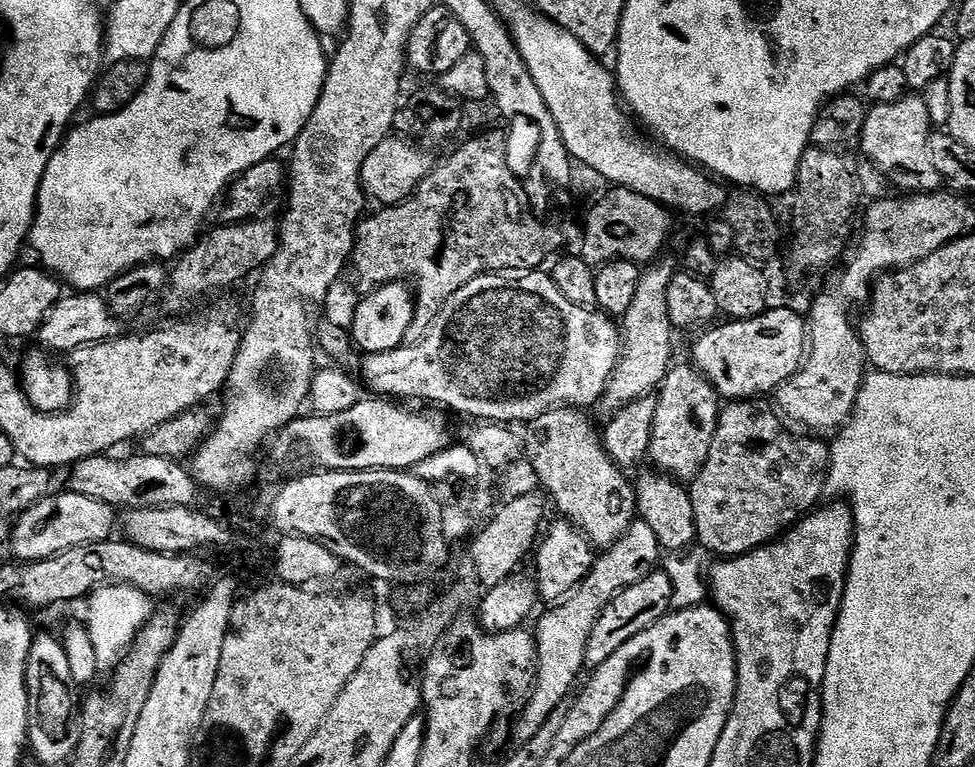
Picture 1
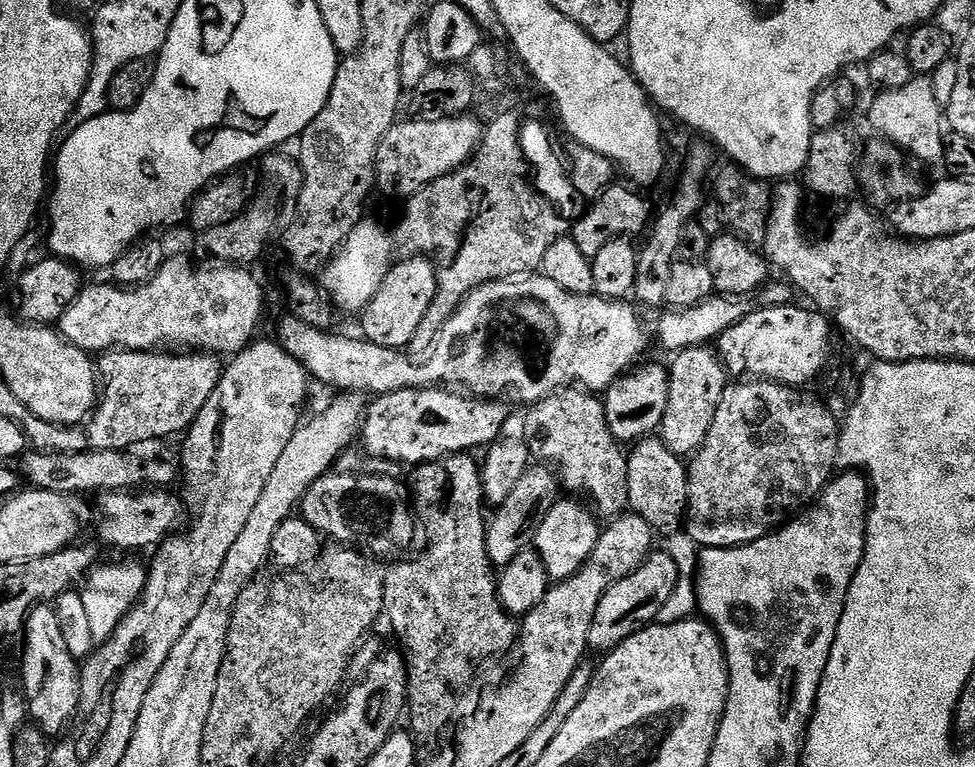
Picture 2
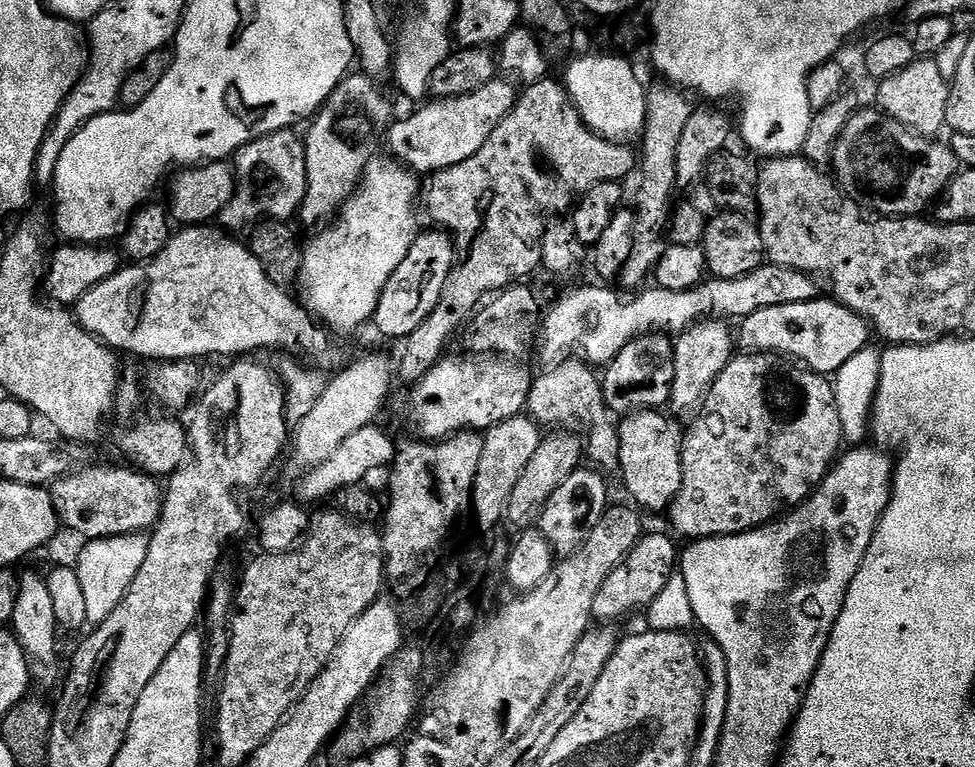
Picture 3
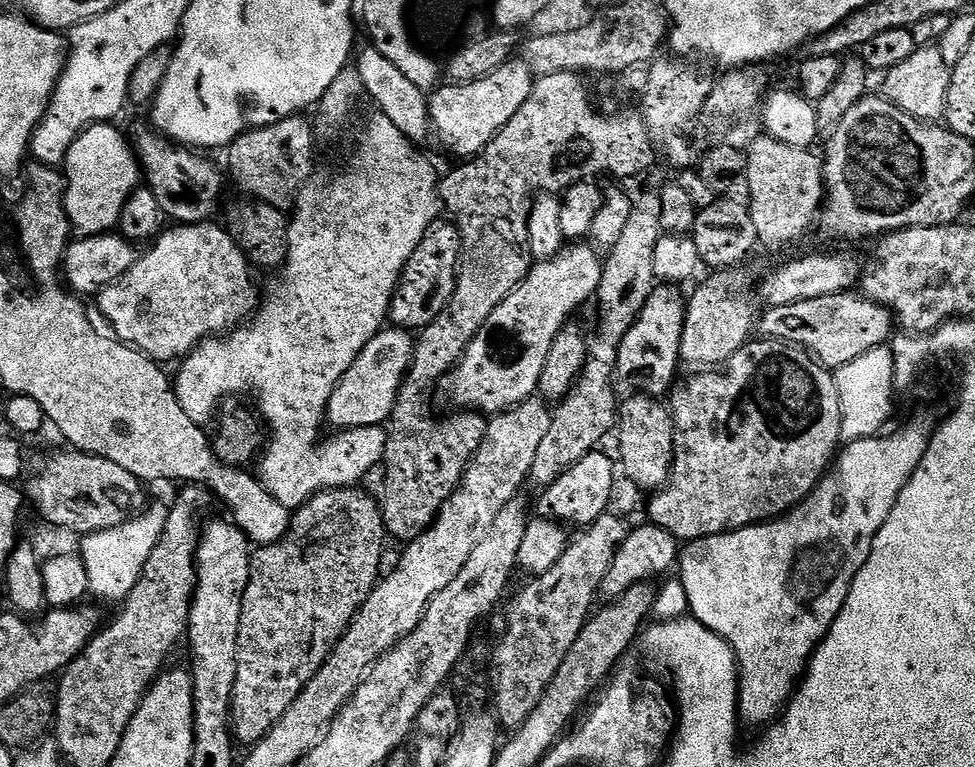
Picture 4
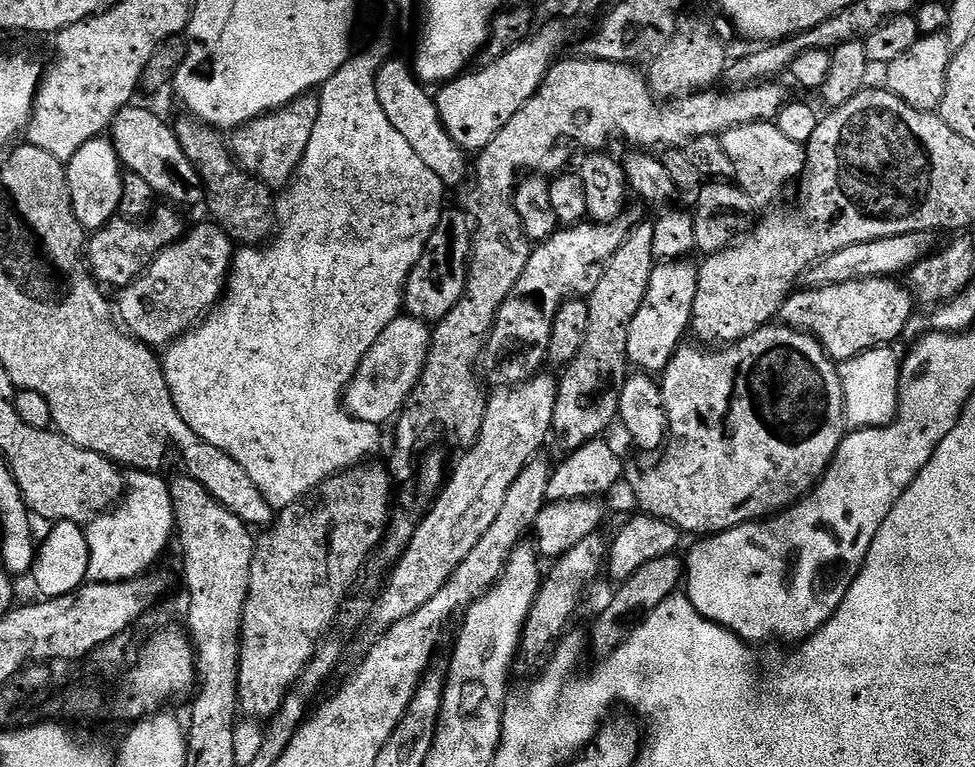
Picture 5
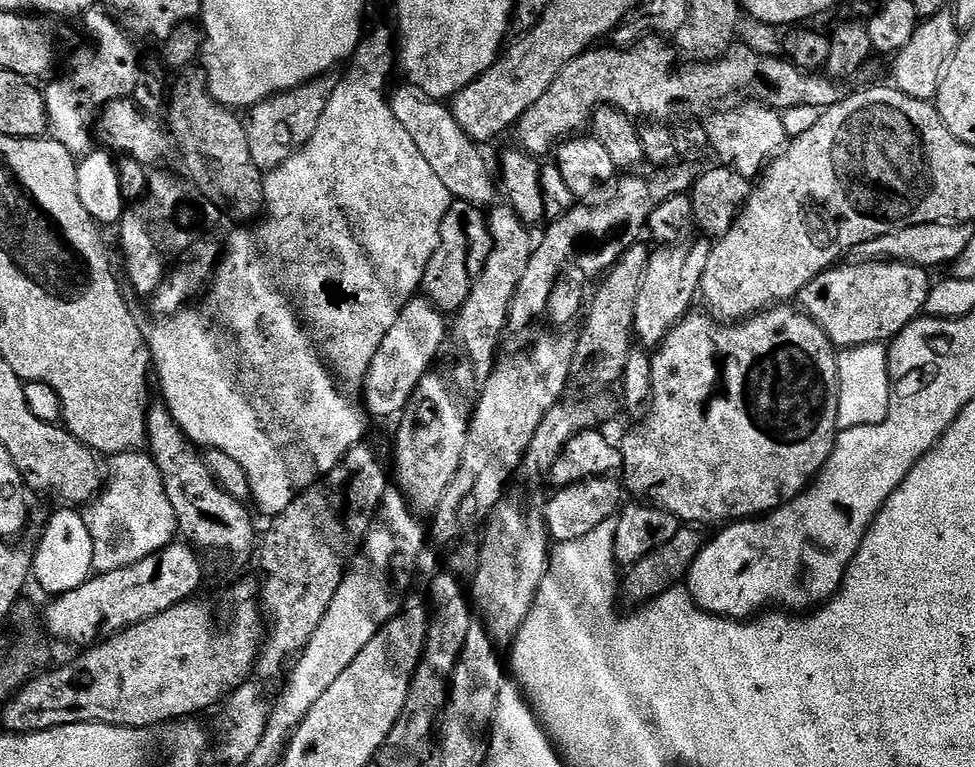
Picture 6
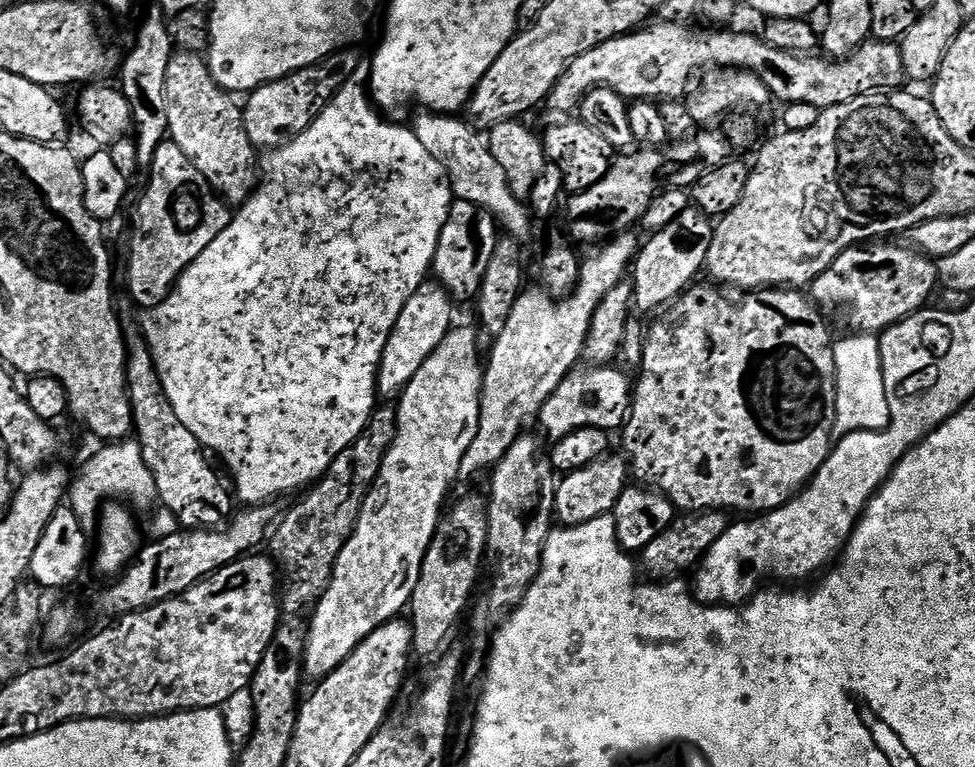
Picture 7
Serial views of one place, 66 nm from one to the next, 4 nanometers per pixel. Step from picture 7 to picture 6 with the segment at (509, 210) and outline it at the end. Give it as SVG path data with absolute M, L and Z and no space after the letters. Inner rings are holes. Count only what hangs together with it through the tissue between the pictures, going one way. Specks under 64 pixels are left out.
M403 87L390 92L394 118L402 122L403 129L406 134L410 134L414 146L418 146L422 158L430 162L434 174L442 178L446 190L450 190L456 200L464 200L467 204L477 206L485 206L484 204L488 203L491 205L491 200L496 196L496 188L498 192L498 180L494 170L492 174L491 162L484 157L485 149L461 130L447 103L433 100L418 87Z

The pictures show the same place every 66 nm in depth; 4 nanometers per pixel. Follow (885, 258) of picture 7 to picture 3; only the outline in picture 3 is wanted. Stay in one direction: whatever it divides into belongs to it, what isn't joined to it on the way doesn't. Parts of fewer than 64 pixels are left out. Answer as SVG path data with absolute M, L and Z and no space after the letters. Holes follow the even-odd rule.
M817 298L790 306L770 306L745 316L738 324L738 344L748 354L771 354L799 362L809 372L835 374L858 350L869 347L868 332L870 336L869 325L855 312L830 298Z

